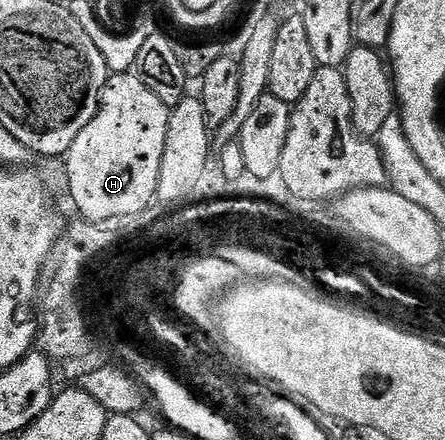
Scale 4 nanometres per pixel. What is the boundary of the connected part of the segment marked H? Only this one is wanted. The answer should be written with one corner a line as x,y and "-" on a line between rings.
129,73
129,75
113,74
104,83
104,88
100,91
100,104
90,121
90,125
86,125
86,129
82,129
82,133
78,133
78,137
74,137
74,145
70,145
66,156
66,162
68,162
68,191
72,194
73,205
81,211
79,214
88,222
104,224
108,218
126,217
128,214
138,213
140,210
146,210
156,199
158,173
162,165
162,153
166,149
166,129
168,128
168,116
170,114
169,104
164,104
156,95
159,94
135,73

